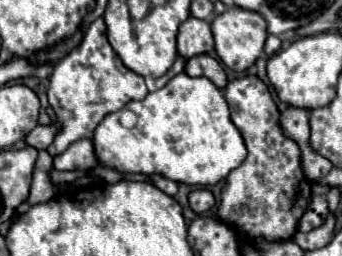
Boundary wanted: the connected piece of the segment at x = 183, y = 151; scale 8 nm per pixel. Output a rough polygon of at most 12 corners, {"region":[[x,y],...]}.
{"region":[[179,73],[95,155],[121,173],[215,185],[247,157],[225,97]]}

